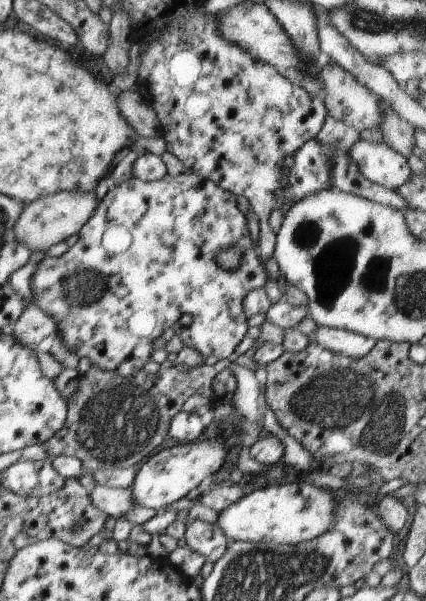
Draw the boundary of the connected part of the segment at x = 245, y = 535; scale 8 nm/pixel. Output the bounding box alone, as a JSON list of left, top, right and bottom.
[215,480,337,546]

